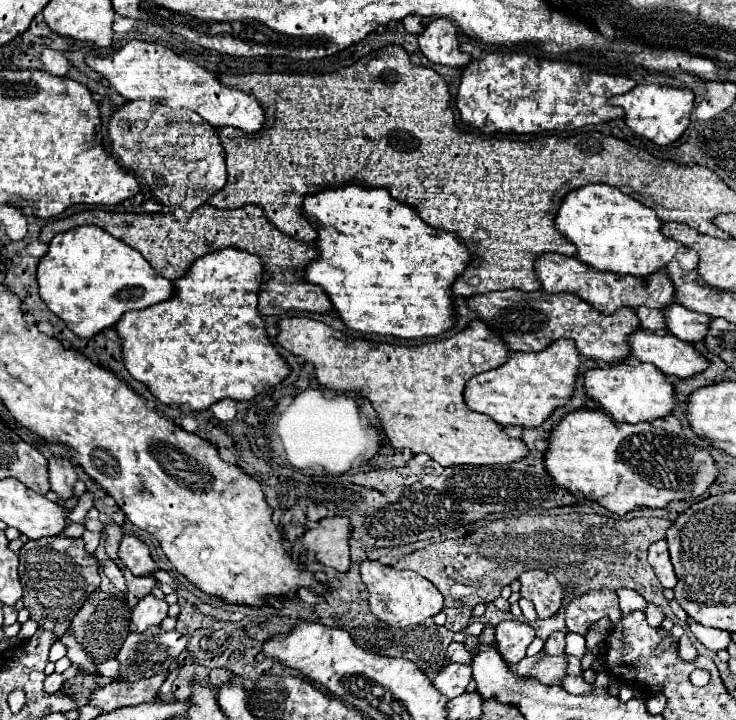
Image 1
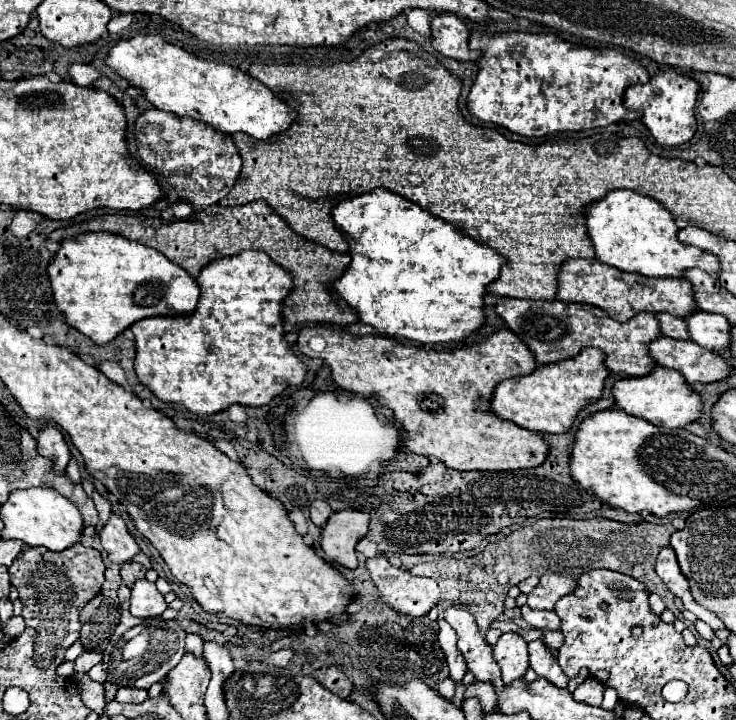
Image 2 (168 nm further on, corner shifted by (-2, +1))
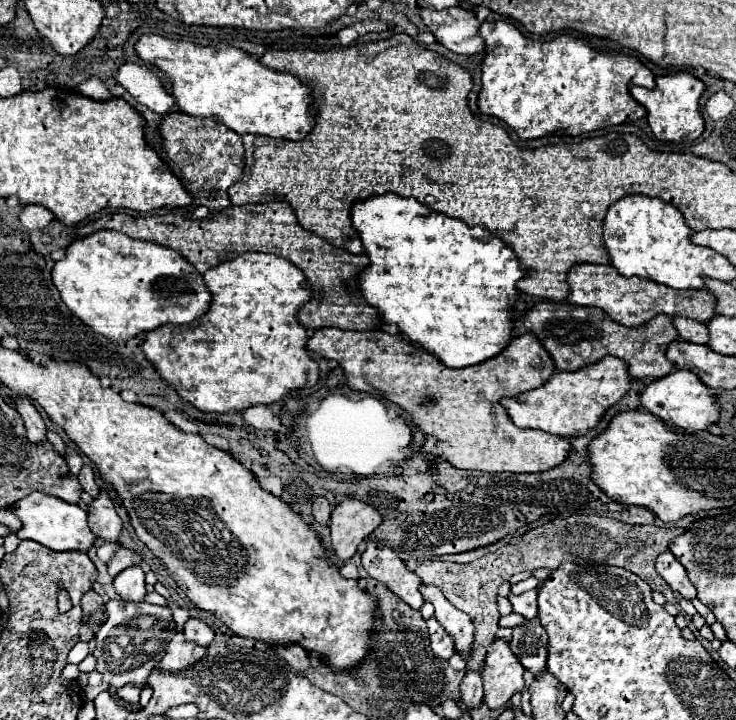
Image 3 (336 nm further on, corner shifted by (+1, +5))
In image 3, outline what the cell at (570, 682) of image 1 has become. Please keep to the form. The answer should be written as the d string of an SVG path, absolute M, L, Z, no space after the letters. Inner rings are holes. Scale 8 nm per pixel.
M537 617L523 627L515 627L509 645L521 665L535 677L541 677L547 671L547 633Z

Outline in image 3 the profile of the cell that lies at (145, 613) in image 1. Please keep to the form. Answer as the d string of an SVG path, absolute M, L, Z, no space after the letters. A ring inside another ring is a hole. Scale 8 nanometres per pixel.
M139 565L125 569L123 573L119 573L115 577L113 587L115 587L117 595L123 601L133 601L133 603L145 601L147 589L145 589L145 573L143 573L143 569Z

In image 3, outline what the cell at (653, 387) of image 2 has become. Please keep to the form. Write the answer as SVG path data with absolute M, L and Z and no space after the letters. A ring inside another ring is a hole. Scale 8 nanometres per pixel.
M675 369L669 375L659 377L649 385L645 385L639 391L639 403L645 411L653 413L655 417L661 417L661 421L665 421L667 425L679 427L685 431L707 429L719 417L719 405L713 401L711 389L707 389L695 373L681 371L681 369Z

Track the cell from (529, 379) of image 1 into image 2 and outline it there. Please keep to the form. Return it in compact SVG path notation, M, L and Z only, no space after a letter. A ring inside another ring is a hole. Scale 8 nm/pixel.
M588 347L574 359L550 363L536 369L532 375L502 381L494 391L490 407L498 417L508 419L528 431L566 433L582 407L602 399L602 389L610 373L604 359L606 357L600 349Z

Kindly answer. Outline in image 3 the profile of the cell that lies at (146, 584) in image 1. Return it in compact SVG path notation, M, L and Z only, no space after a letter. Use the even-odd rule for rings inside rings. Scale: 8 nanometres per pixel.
M119 547L117 555L107 563L107 567L109 567L109 575L115 577L115 575L121 573L123 569L133 567L133 565L139 565L139 563L141 563L141 555L139 555L139 553L131 551L131 549L125 549L125 547Z

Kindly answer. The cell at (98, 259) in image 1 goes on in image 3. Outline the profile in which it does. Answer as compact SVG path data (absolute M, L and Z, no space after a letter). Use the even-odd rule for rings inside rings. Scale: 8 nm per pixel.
M97 231L73 241L65 251L65 259L53 265L51 275L53 285L59 289L61 299L71 313L109 341L127 341L137 333L145 333L167 323L191 323L209 309L211 301L211 293L203 283L203 275L197 273L193 265L181 257L181 253L159 243L131 239L119 231Z

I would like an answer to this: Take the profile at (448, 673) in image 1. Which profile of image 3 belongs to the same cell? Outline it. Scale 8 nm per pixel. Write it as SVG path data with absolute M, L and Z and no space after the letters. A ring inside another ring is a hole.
M431 617L427 621L427 629L429 629L429 639L431 639L431 649L443 657L443 659L451 659L455 655L455 645L453 639L447 635L447 631L439 625L439 621L435 617Z

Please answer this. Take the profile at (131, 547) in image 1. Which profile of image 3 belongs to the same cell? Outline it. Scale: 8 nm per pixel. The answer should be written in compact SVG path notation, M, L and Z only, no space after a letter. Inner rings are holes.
M101 491L99 497L93 499L93 503L89 505L89 527L97 539L109 543L117 543L121 537L123 523L115 513L115 507L105 491Z

